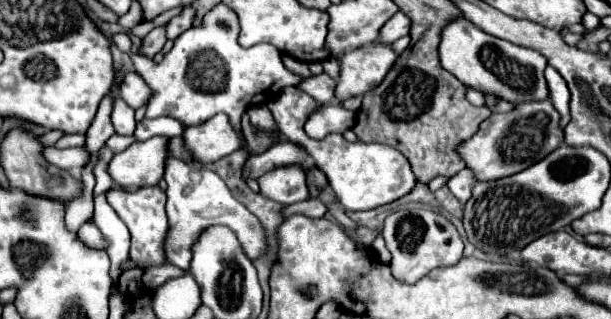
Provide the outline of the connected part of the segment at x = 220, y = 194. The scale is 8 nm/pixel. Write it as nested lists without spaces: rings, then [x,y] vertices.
[[[171,157],[167,163],[165,181],[167,181],[169,231],[167,231],[167,241],[163,243],[163,249],[167,253],[167,263],[187,271],[191,263],[193,243],[199,239],[203,229],[213,227],[213,225],[225,225],[233,229],[237,233],[243,253],[251,261],[267,255],[267,237],[265,237],[265,229],[261,221],[231,195],[231,191],[227,189],[227,185],[221,181],[217,173]]]

